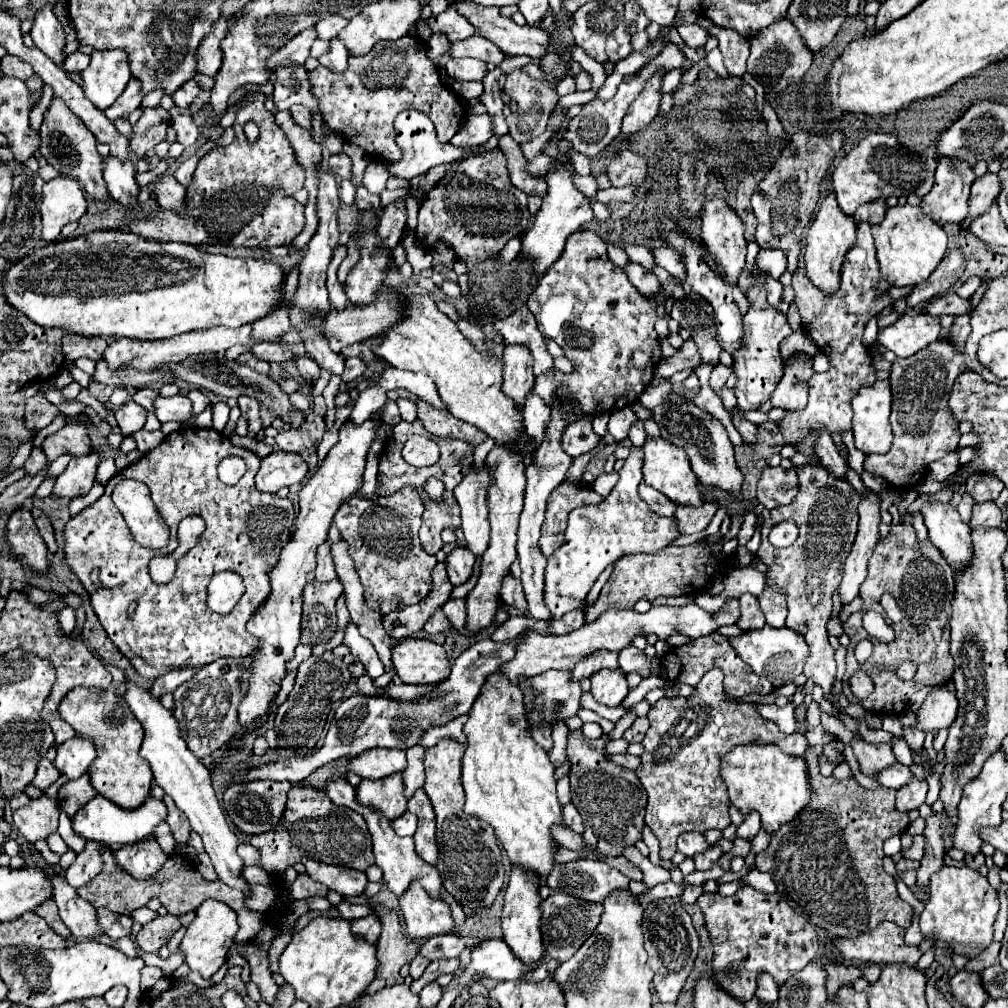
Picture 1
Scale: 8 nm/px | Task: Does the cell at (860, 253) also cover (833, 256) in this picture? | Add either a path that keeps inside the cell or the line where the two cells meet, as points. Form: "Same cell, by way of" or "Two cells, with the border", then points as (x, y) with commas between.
Two cells, with the border (804, 268), (811, 284), (821, 290), (824, 295), (830, 296), (837, 293), (841, 285), (841, 270), (845, 256), (856, 242), (857, 221)

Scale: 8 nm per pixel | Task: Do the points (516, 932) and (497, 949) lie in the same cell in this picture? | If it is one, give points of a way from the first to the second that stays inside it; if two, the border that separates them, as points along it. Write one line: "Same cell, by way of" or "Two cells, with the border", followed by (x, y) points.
Two cells, with the border (502, 939), (511, 947), (514, 955), (518, 956), (523, 962), (536, 962), (545, 953)

